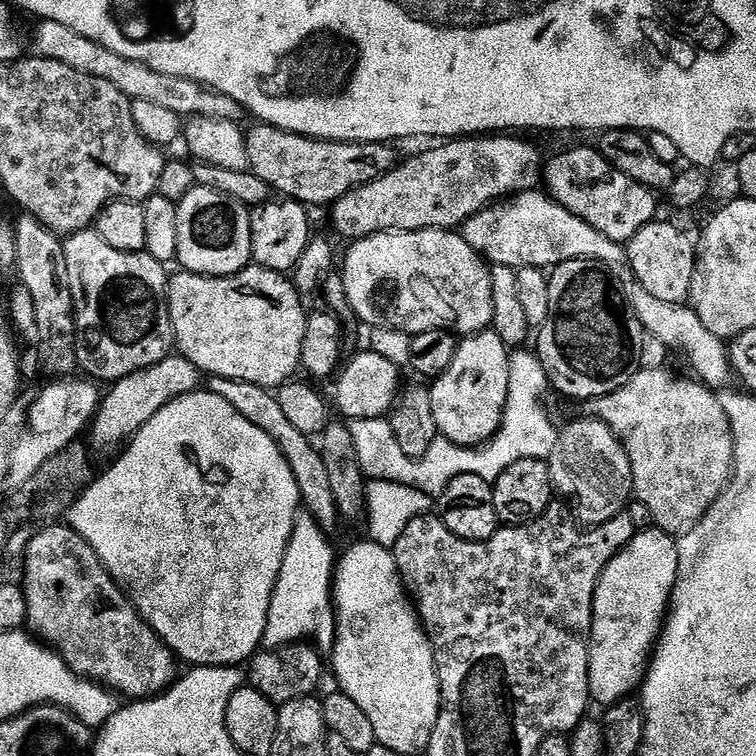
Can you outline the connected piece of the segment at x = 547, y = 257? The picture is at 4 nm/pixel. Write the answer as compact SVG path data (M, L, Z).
M543 191L518 192L511 197L510 202L496 202L481 209L476 215L464 221L462 235L466 243L480 253L485 261L493 265L501 264L509 270L517 268L548 270L567 260L599 262L612 277L620 295L628 303L628 308L634 310L638 322L653 341L660 340L671 349L681 348L685 358L692 363L693 370L701 376L697 377L707 387L721 390L720 388L726 387L728 383L733 383L734 373L732 363L728 361L725 341L710 334L710 330L702 326L702 318L698 318L696 312L690 311L687 303L675 304L662 302L662 298L654 298L654 294L650 294L650 290L646 290L646 286L638 282L628 261L628 250L625 245L606 238L606 234L602 234L594 226L590 226L585 220L566 210Z

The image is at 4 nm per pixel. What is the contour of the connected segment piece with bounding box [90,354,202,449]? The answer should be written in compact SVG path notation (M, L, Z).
M169 354L156 364L151 364L148 368L137 368L128 376L123 376L120 380L111 385L112 388L101 399L100 407L97 408L95 417L90 425L92 432L93 449L108 448L111 444L123 445L125 441L136 435L144 423L162 406L166 406L179 396L185 396L188 392L195 392L201 387L202 373L182 355Z

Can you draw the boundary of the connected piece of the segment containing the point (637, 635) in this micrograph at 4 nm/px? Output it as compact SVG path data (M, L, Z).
M655 526L635 534L637 536L629 544L627 541L605 564L596 583L592 639L588 642L588 691L600 706L617 704L643 685L676 585L677 537Z

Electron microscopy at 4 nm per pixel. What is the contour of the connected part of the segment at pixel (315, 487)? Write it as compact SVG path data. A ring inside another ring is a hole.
M208 376L206 380L207 391L218 394L218 398L226 398L246 422L254 422L258 430L270 434L276 445L282 450L286 462L290 462L290 470L294 470L294 482L298 482L302 508L309 512L325 532L332 532L338 522L340 523L340 511L334 502L334 493L330 486L330 477L326 471L326 465L322 463L320 449L302 430L298 430L291 424L282 406L278 406L275 395L269 389L258 386L254 382L242 382L231 380L221 376Z

